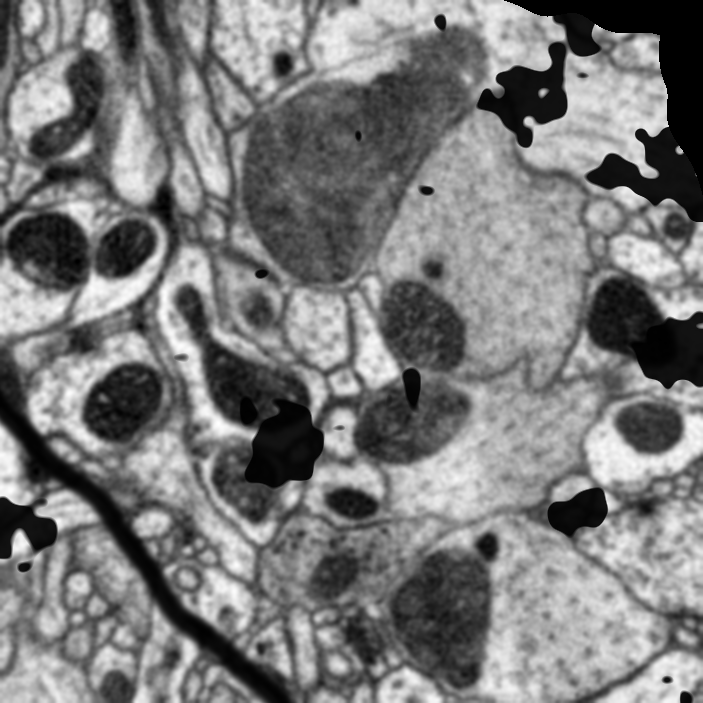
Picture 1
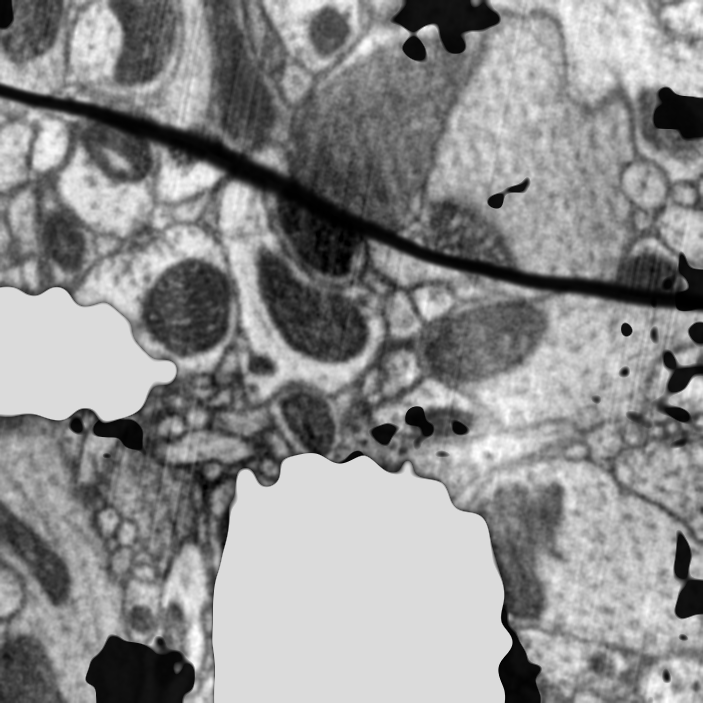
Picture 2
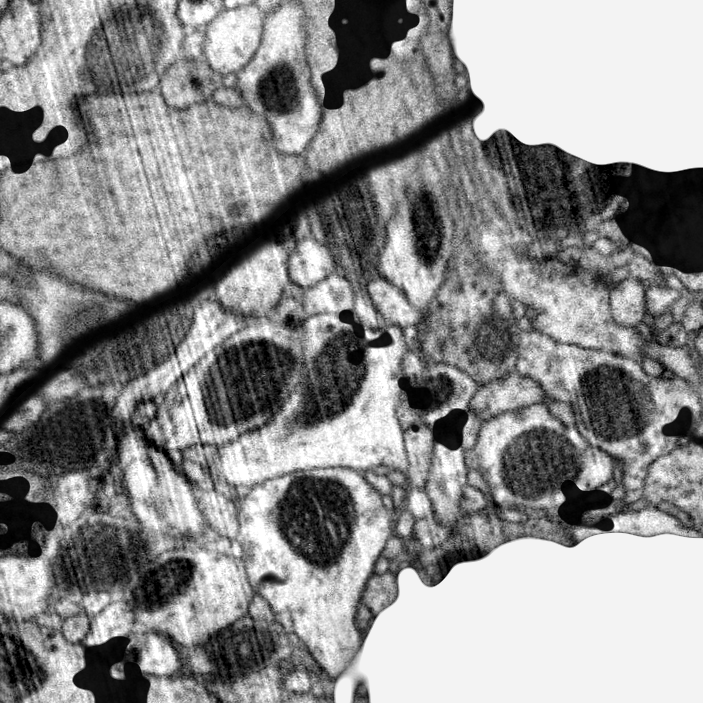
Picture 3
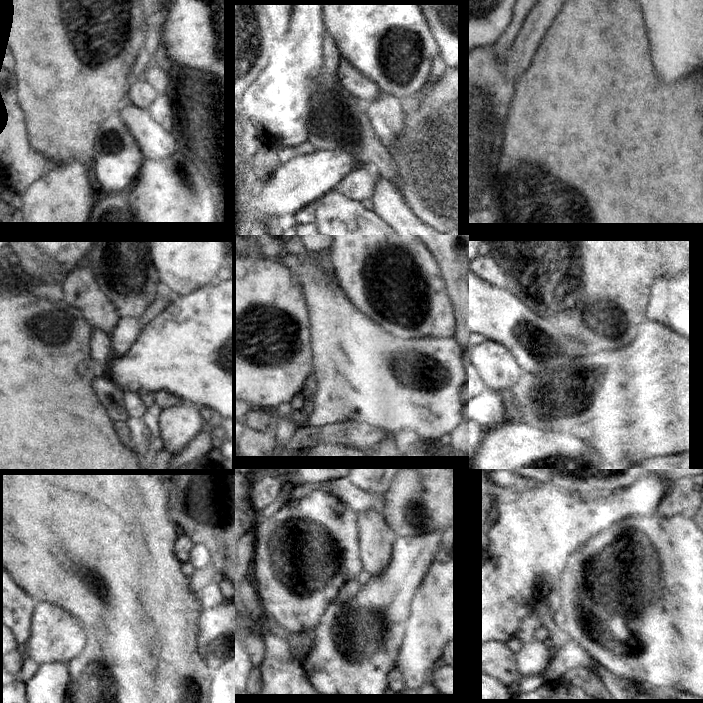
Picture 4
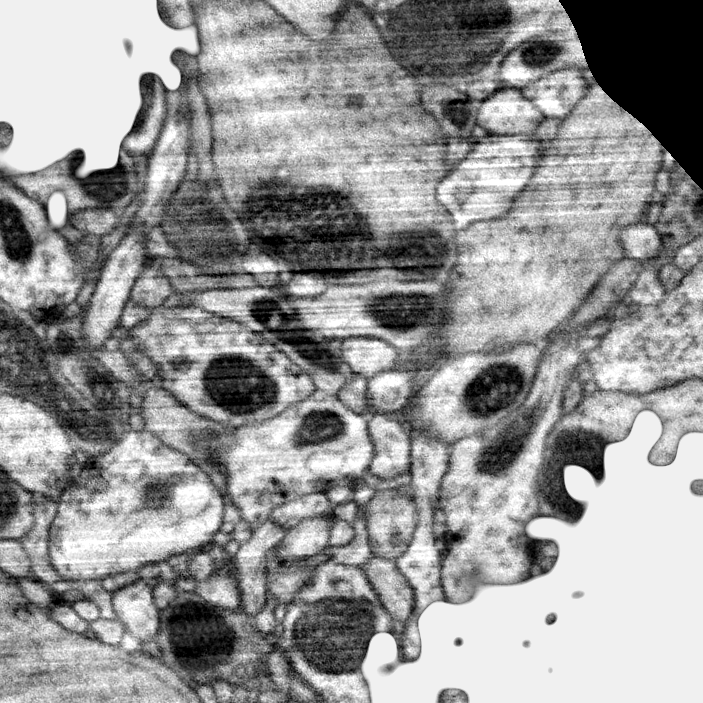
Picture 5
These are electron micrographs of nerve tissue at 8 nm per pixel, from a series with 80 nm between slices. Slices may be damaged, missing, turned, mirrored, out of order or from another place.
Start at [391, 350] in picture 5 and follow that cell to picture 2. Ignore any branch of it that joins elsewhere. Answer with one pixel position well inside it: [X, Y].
[433, 303]

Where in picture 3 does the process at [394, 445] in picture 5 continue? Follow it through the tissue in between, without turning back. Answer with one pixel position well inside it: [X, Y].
[388, 299]

